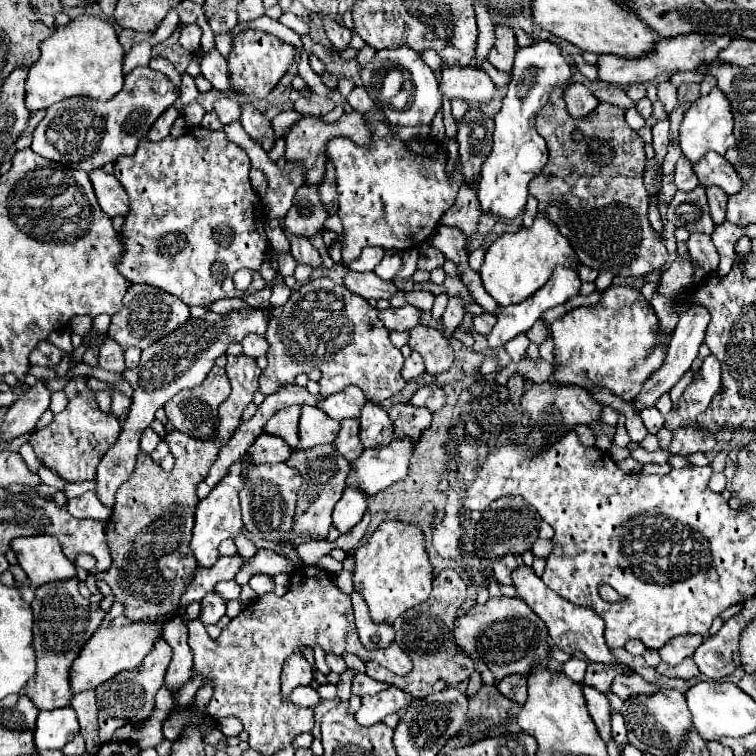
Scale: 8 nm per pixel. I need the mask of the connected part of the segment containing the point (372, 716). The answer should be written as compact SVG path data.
M388 687L376 695L364 695L362 707L356 713L356 719L358 719L358 723L370 727L374 723L380 723L386 715L396 713L398 709L402 709L410 701L412 701L412 697L408 693L404 693L402 689Z

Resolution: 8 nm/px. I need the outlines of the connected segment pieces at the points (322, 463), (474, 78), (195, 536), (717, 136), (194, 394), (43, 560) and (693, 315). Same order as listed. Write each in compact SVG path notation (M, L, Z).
M326 443L326 445L316 445L316 447L310 447L310 449L296 449L292 455L290 455L290 461L288 461L290 467L296 467L300 473L302 473L302 489L298 489L298 509L296 509L296 523L294 523L294 533L286 535L286 539L292 539L296 533L310 533L314 539L326 539L328 535L328 529L332 525L332 511L334 511L334 505L336 501L342 497L342 491L346 487L346 477L350 473L350 463L336 451L336 447L332 443Z
M444 65L440 79L442 95L452 99L464 99L470 107L480 107L492 101L498 93L490 77L476 67L448 67Z
M244 455L240 461L232 463L230 471L226 473L226 477L222 477L222 481L208 493L206 499L202 499L196 505L194 511L194 529L192 529L192 541L190 541L190 549L198 561L198 565L202 567L210 567L218 561L218 547L224 539L232 539L238 535L246 533L246 525L242 521L242 513L240 513L240 497L238 493L242 491L242 487L246 485L246 477L244 471L252 465L250 457Z
M714 87L708 95L700 97L684 115L684 121L680 125L680 149L686 159L696 163L700 157L704 157L708 151L716 151L718 155L724 155L736 141L734 137L734 117L728 97Z
M214 367L206 381L202 381L202 385L194 387L194 389L186 389L182 391L180 395L174 395L174 399L170 399L164 407L166 407L166 417L168 421L172 423L174 429L190 435L190 437L196 437L198 441L212 441L214 439L214 431L216 431L216 425L218 425L218 407L230 397L230 381L228 381L228 375L224 369L220 367Z
M18 537L10 543L32 589L52 581L76 579L74 563L68 561L54 537Z
M696 305L694 309L690 309L690 311L686 311L686 313L680 317L680 321L678 321L678 325L676 325L676 329L674 329L672 341L670 341L670 345L668 345L668 353L666 353L664 365L662 365L658 371L654 371L654 373L650 375L650 379L646 381L646 385L642 387L642 391L636 395L638 405L634 405L634 409L636 409L638 413L640 413L646 405L654 405L656 399L658 399L662 393L668 393L668 391L680 381L680 377L690 369L690 365L694 363L694 359L696 359L696 355L698 355L698 347L700 347L702 341L704 341L704 331L706 331L706 327L708 327L708 321L710 321L708 311L706 311L704 307L698 307L698 305Z

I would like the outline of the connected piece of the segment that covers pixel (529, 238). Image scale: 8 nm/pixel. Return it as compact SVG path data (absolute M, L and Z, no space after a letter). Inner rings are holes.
M538 213L532 227L522 225L516 233L504 233L490 243L484 255L480 277L484 289L498 301L498 305L506 307L512 303L522 303L542 289L542 285L552 277L556 265L576 267L578 257L570 247L570 241L560 235L558 225L552 223L546 213Z

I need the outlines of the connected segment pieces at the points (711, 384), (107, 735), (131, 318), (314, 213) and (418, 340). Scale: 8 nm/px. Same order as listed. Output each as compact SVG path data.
M708 355L698 369L698 377L694 377L682 395L682 401L678 405L680 417L688 423L694 421L710 405L714 393L721 385L721 363L714 355Z
M158 639L154 643L154 649L146 655L146 659L132 671L122 671L110 681L104 681L102 685L96 687L96 705L98 705L98 725L100 725L100 741L112 741L112 733L126 725L126 723L136 723L144 717L148 717L154 709L154 695L164 683L166 667L170 663L170 647L166 645L164 639Z
M130 285L124 295L124 307L116 315L112 315L108 335L112 335L124 349L140 347L146 349L148 345L156 343L164 335L178 329L190 317L190 307L180 299L162 289L154 289L150 285Z
M300 187L294 195L294 205L282 219L282 227L296 237L312 237L324 229L326 217L316 187Z
M418 325L418 329L410 331L408 345L412 351L418 351L424 357L424 365L428 373L442 373L448 371L454 361L454 349L450 339L444 337L442 331Z

